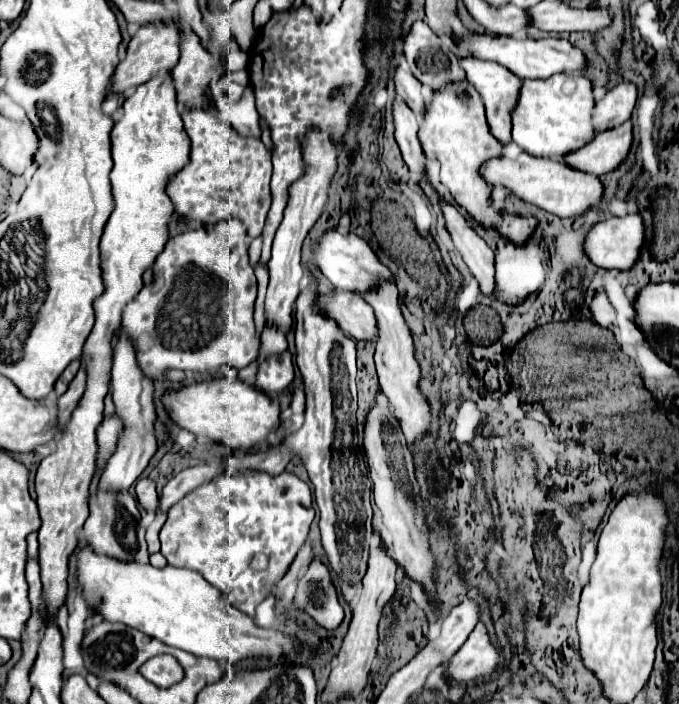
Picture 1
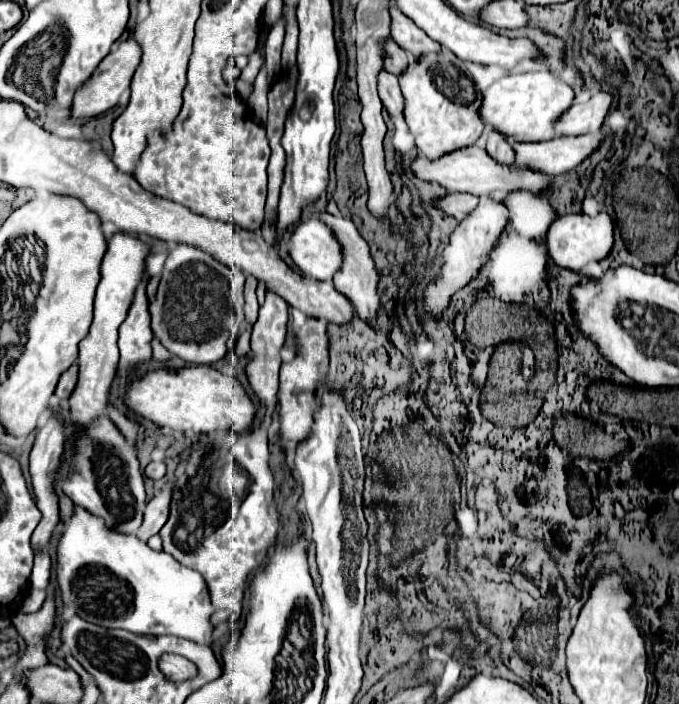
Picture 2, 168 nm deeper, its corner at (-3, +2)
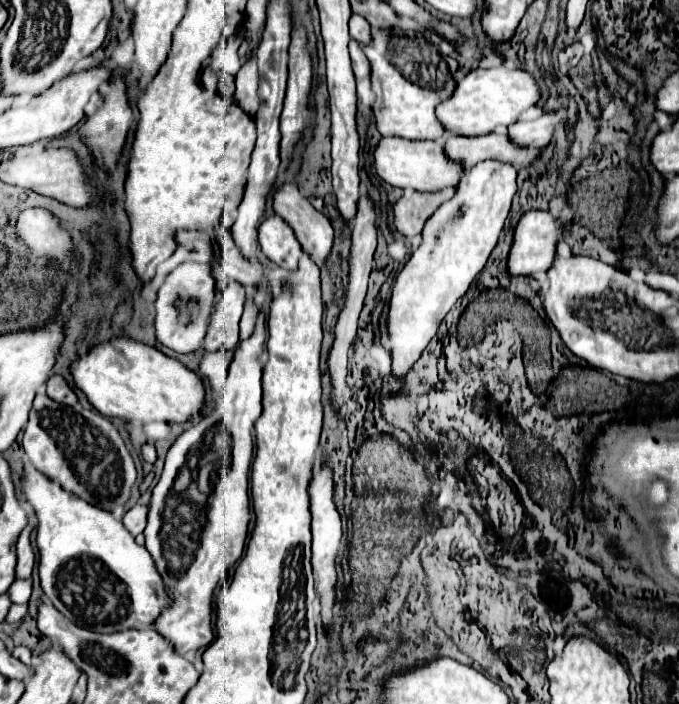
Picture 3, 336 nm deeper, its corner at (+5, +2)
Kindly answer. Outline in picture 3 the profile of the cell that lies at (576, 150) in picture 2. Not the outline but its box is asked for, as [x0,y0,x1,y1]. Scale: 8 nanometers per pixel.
[444,132,540,172]

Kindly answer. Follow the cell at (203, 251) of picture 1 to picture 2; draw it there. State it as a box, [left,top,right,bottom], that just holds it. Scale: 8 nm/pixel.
[148,244,246,364]

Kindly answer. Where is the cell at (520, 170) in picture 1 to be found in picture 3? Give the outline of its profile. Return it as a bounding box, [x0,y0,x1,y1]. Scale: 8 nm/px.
[374,136,462,190]

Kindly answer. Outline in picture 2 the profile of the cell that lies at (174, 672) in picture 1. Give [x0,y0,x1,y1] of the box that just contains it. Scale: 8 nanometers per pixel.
[160,654,198,680]

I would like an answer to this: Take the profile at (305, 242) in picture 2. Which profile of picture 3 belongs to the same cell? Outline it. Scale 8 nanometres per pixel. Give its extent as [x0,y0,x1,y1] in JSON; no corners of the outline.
[258,216,302,270]

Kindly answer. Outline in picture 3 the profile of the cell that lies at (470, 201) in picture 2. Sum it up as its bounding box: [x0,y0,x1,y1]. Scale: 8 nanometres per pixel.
[394,188,454,238]

